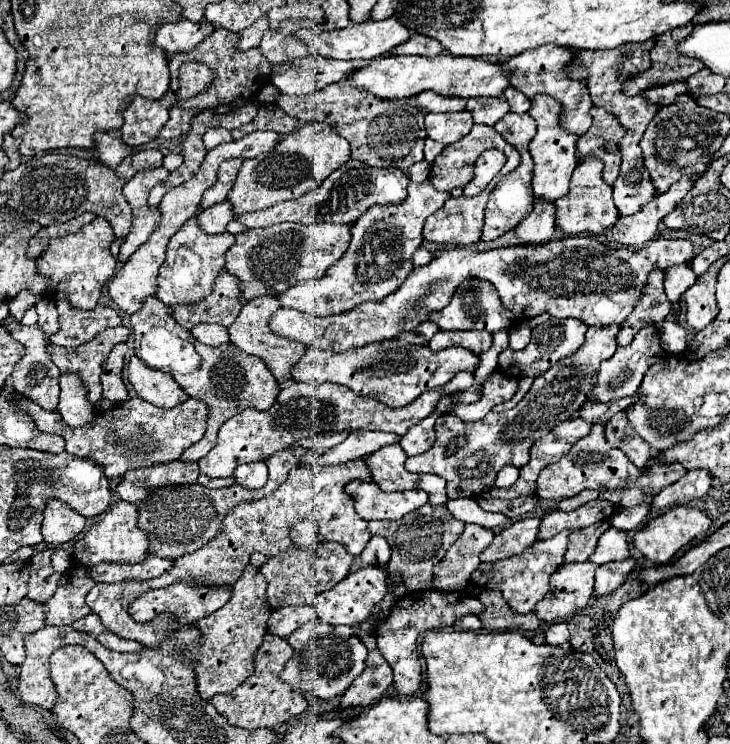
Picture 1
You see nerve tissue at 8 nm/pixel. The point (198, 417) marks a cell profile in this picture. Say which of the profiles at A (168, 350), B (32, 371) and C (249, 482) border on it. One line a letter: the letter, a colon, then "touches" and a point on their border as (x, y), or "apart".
A: touches (205, 427)
B: touches (35, 402)
C: apart

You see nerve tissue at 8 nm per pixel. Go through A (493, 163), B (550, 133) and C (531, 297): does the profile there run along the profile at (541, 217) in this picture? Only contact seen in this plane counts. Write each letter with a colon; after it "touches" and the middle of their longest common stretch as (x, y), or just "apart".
A: apart
B: touches (545, 199)
C: touches (534, 245)

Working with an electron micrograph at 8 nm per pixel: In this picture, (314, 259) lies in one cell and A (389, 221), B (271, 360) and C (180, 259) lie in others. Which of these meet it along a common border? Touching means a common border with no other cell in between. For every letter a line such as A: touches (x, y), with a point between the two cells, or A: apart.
A: touches (326, 270)
B: touches (259, 297)
C: touches (226, 252)

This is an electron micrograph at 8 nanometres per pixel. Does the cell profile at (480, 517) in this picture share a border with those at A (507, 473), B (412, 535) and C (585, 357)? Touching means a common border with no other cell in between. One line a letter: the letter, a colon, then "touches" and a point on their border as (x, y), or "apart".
A: apart
B: touches (453, 515)
C: touches (461, 497)

